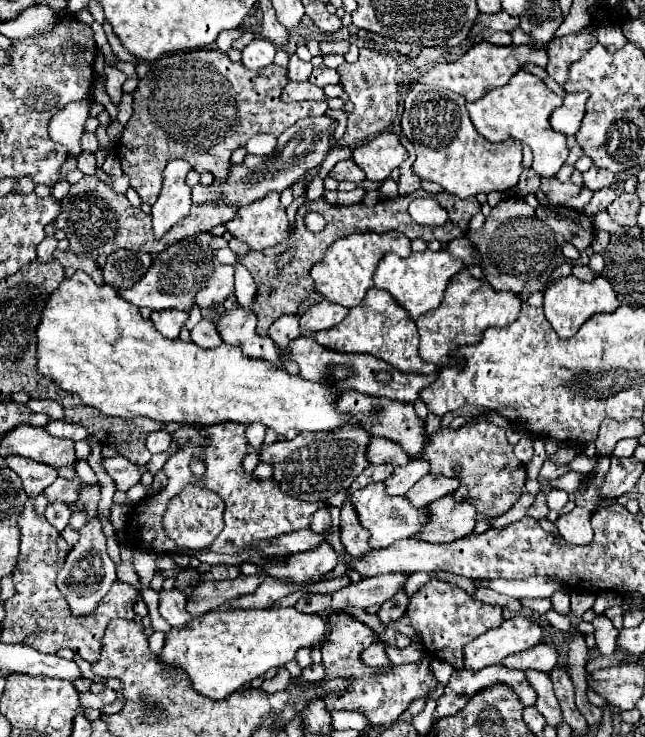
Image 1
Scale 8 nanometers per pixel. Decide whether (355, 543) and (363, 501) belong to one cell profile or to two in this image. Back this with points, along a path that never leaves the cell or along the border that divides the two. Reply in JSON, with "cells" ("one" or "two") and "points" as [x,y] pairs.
{"cells":"two","points":[[350,496],[355,512],[358,513],[359,522],[362,524],[362,527],[365,527],[370,532],[370,538],[368,543],[370,544],[371,550]]}

